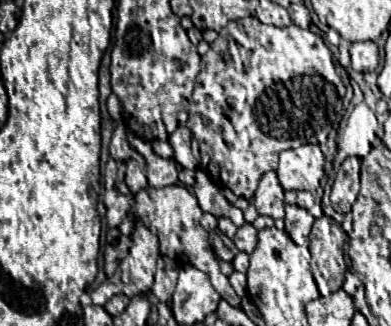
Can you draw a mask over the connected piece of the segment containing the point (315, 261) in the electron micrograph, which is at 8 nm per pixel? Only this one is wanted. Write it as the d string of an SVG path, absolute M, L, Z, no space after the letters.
M321 216L315 220L309 234L309 266L315 278L319 297L327 297L343 286L347 264L343 256L345 232L341 224L337 224L329 216Z

